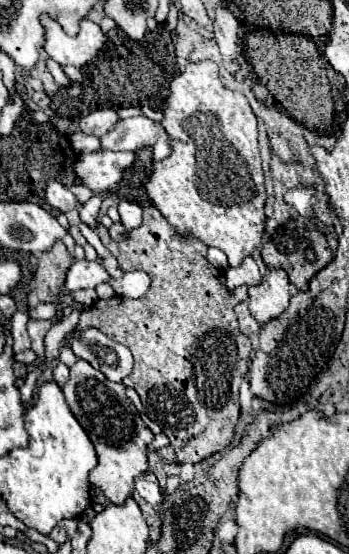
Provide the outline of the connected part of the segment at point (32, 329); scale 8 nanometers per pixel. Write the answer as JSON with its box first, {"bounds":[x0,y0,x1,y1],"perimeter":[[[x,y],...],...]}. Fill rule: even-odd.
{"bounds":[27,321,53,343],"perimeter":[[[29,321],[27,323],[27,333],[33,339],[33,343],[43,343],[43,337],[49,331],[51,325],[53,325],[51,321]]]}

